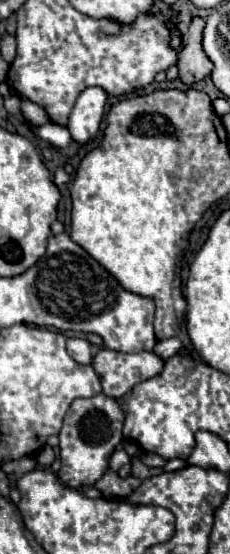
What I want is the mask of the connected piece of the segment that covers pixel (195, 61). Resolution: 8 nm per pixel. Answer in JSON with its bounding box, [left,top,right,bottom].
[178,18,214,86]

